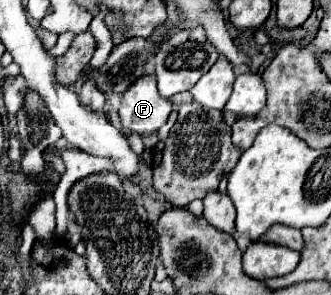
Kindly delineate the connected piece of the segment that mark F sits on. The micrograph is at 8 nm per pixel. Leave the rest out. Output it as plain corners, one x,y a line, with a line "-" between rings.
154,76
138,78
124,94
120,104
120,120
126,132
152,134
170,116
170,100
162,98

